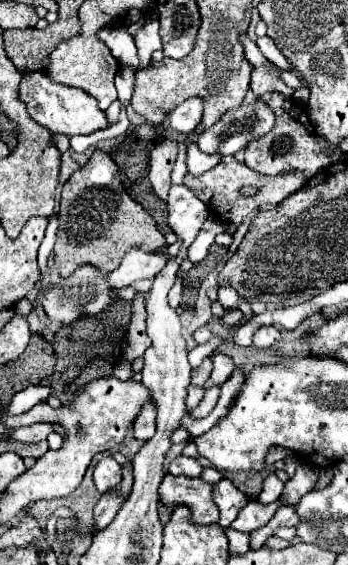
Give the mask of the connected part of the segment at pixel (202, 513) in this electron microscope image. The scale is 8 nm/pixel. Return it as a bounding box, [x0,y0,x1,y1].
[160,474,218,524]

